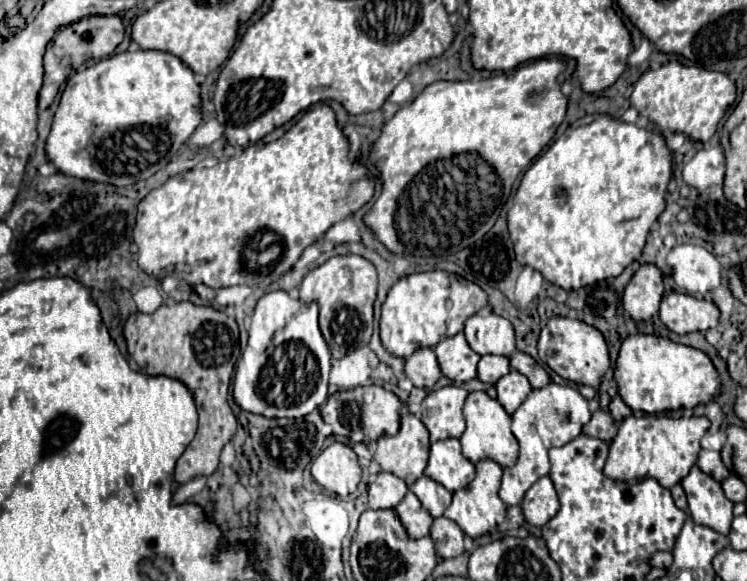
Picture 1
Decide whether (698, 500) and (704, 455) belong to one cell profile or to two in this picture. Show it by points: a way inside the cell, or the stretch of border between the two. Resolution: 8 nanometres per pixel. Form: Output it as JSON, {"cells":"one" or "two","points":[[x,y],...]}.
{"cells":"two","points":[[696,465],[702,470],[702,472],[705,472],[706,474],[713,476],[715,480],[722,482]]}

